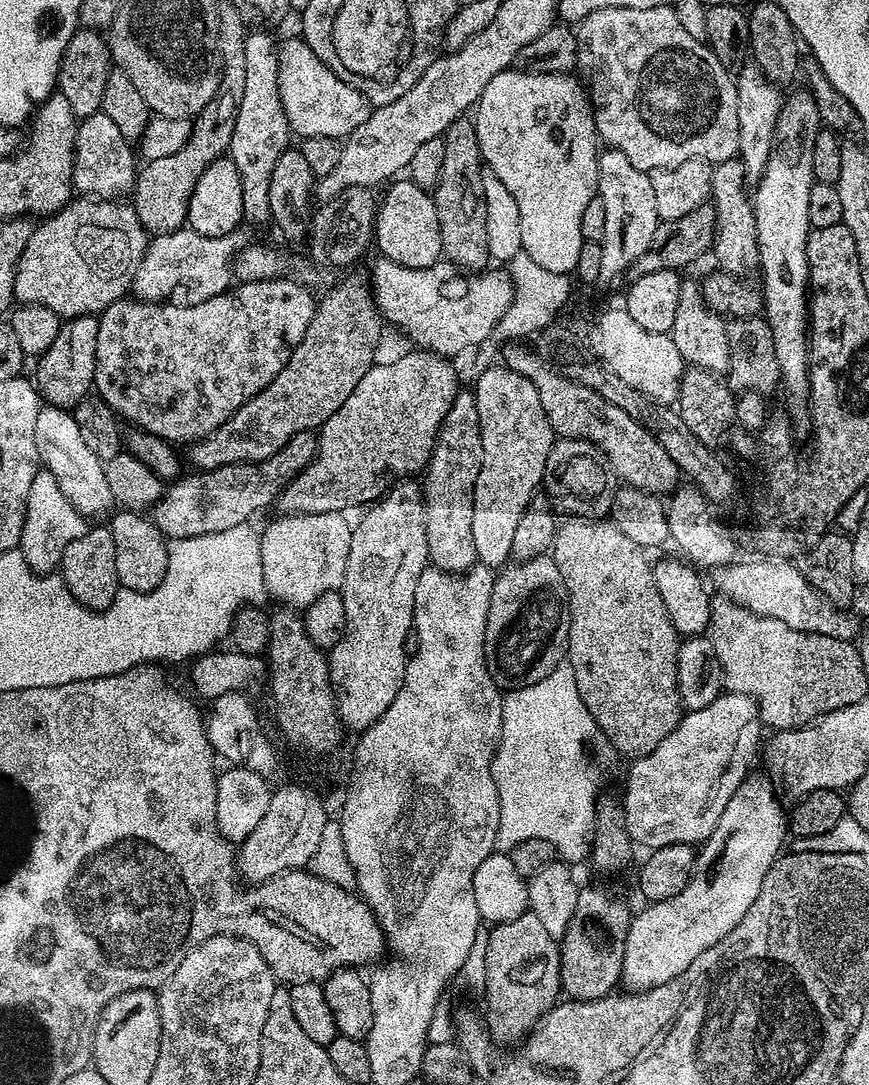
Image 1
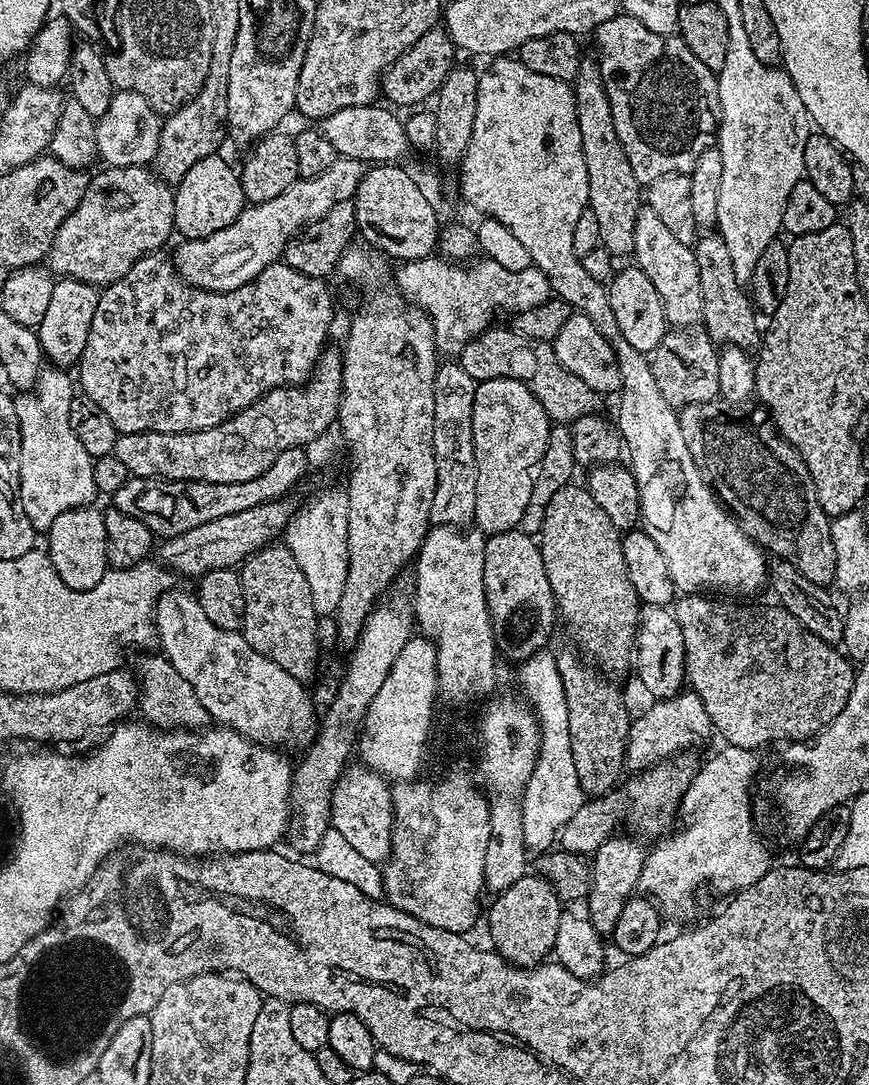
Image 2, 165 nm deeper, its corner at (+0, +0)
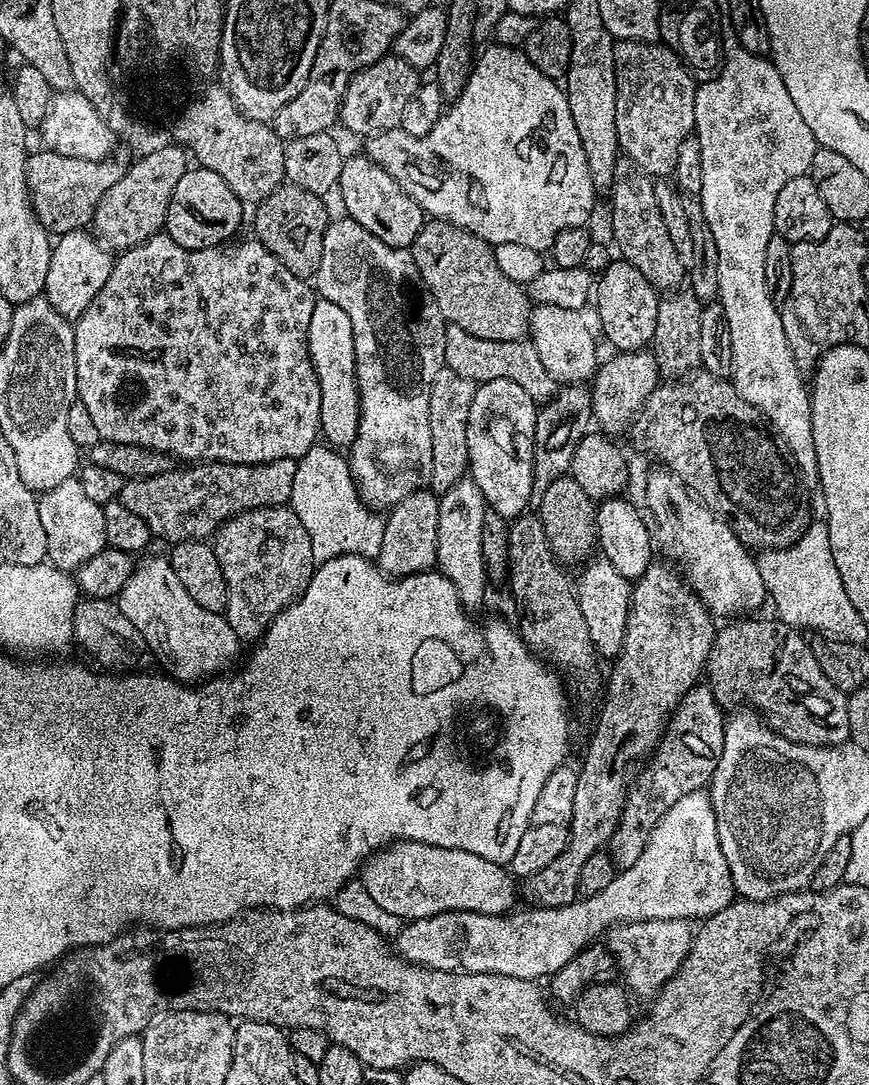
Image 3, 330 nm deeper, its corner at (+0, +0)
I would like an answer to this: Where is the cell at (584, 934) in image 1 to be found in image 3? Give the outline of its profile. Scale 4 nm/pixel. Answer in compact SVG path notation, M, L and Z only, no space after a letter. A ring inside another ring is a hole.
M697 682L680 699L676 711L671 713L658 747L647 761L649 764L641 770L637 780L635 777L631 781L624 812L606 845L617 869L623 870L638 862L642 850L646 850L646 842L654 826L658 826L662 814L666 814L666 810L670 810L670 806L674 806L678 798L707 789L711 785L718 758L722 754L725 723L725 709L716 701L707 683Z

